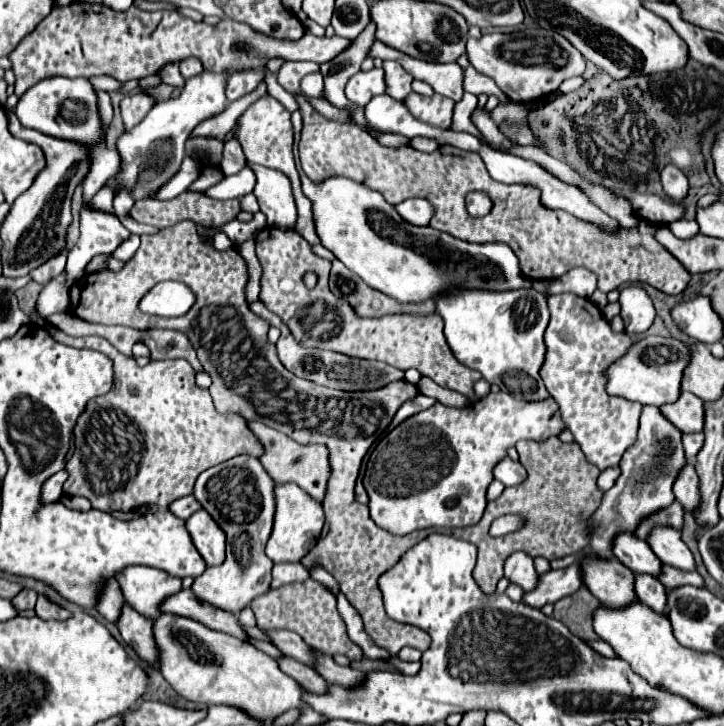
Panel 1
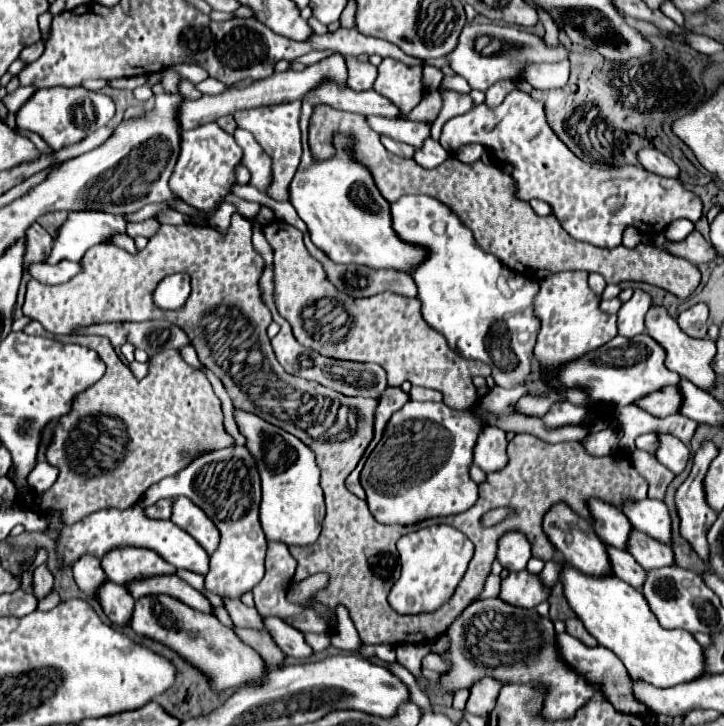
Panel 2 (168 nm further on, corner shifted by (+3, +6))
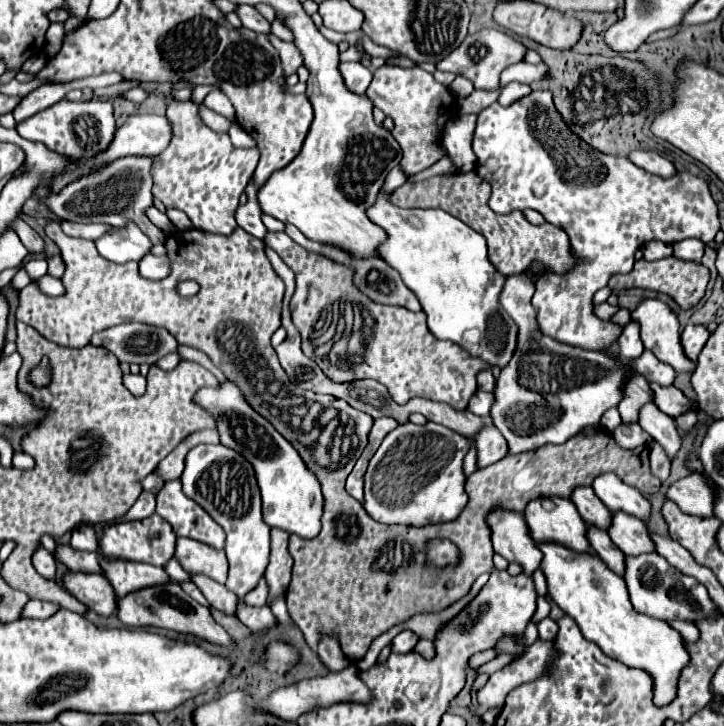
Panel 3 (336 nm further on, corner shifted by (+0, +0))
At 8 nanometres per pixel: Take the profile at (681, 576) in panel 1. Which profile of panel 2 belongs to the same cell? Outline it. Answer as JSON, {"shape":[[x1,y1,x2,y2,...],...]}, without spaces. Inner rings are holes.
{"shape":[[632,531,630,535,630,545,628,551,634,555,634,559,644,567,644,569,660,569,660,567,668,567,674,565,674,553,668,545,662,545,658,541,654,541,652,537,640,533,640,531]]}

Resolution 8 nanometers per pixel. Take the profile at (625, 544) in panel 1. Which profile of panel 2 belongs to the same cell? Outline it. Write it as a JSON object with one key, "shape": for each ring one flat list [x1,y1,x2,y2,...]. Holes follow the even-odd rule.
{"shape":[[590,501,592,517,594,517,594,531,596,535,618,549,628,547,628,533,632,533,632,525,624,513,604,501]]}

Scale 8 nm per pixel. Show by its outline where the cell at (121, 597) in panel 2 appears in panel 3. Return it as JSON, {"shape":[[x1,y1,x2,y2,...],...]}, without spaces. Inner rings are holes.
{"shape":[[67,571,63,575,63,587,73,593,81,603,85,603,91,611,109,617,115,611,117,595,111,583,99,575,87,575,77,571]]}

